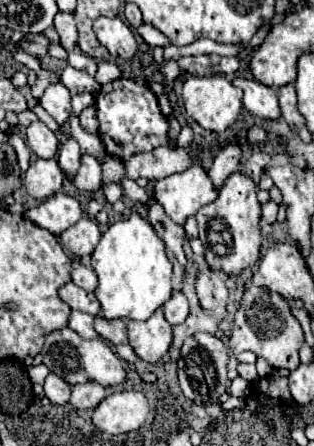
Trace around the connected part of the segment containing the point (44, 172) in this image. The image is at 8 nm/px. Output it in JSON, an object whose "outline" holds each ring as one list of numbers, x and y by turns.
{"outline":[[35,159,25,173,25,191,35,199,47,199,61,189,63,171,55,159]]}

